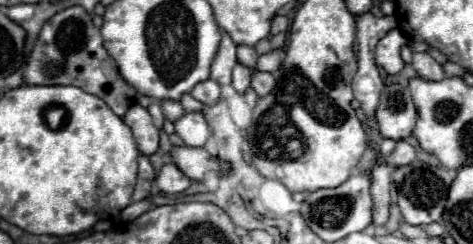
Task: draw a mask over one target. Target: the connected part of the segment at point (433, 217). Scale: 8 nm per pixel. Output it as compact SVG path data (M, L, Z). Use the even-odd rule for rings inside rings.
M414 162L408 166L396 168L392 174L392 180L398 186L398 206L406 222L420 226L420 224L430 224L440 220L444 212L444 202L448 198L448 188L452 184L452 176L446 168Z

